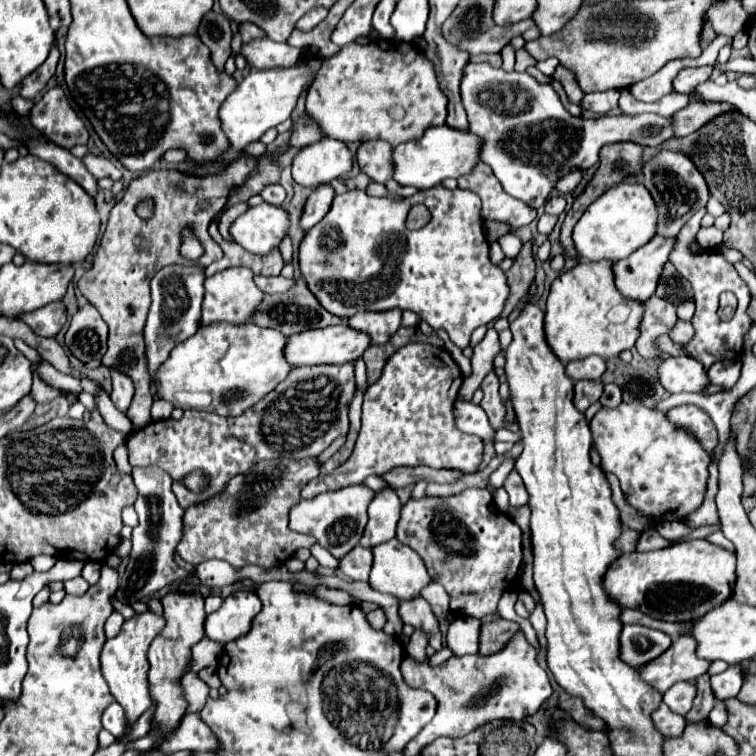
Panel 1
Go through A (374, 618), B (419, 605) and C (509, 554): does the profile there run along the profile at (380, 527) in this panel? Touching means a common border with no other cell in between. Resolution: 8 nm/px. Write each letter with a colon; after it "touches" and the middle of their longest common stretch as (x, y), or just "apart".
A: apart
B: apart
C: touches (397, 521)

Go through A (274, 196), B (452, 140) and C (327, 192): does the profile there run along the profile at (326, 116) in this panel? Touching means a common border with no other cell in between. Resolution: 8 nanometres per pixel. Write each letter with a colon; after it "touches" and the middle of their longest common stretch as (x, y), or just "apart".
A: apart
B: touches (420, 135)
C: apart

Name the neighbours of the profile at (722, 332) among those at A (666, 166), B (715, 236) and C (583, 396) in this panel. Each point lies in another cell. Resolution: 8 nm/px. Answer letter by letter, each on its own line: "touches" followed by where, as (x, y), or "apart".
A: touches (688, 219)
B: touches (708, 248)
C: apart

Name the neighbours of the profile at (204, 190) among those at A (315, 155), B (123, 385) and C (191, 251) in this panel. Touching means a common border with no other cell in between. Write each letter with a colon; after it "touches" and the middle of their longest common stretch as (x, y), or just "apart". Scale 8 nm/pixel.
A: apart
B: touches (132, 382)
C: touches (180, 243)

